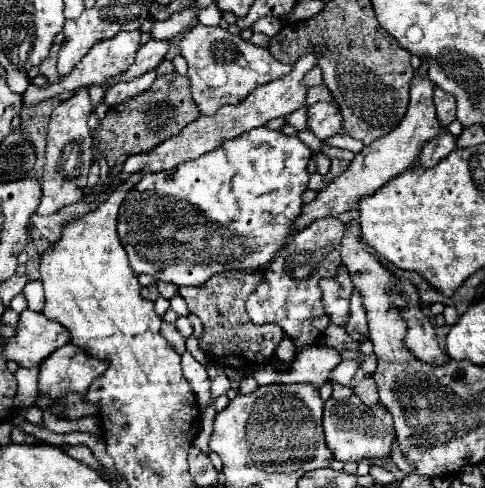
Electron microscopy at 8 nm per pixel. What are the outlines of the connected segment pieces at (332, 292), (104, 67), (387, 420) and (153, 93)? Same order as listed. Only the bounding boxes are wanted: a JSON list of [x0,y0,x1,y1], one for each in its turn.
[[320,264,354,326],[22,30,142,106],[322,394,396,462],[94,72,200,166]]

